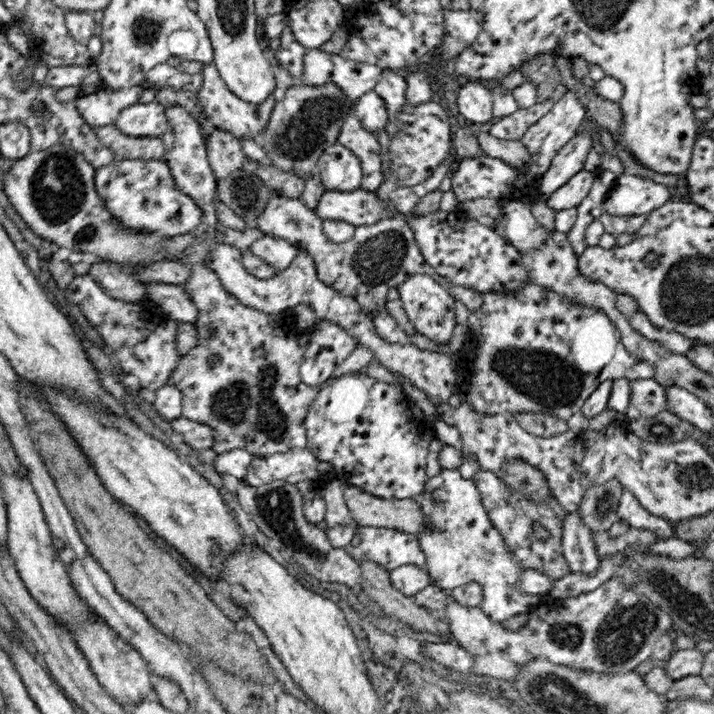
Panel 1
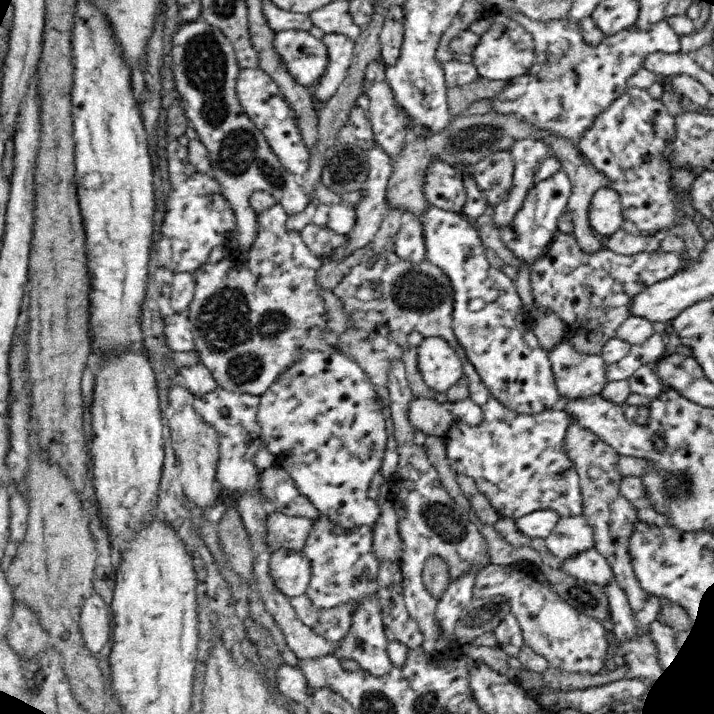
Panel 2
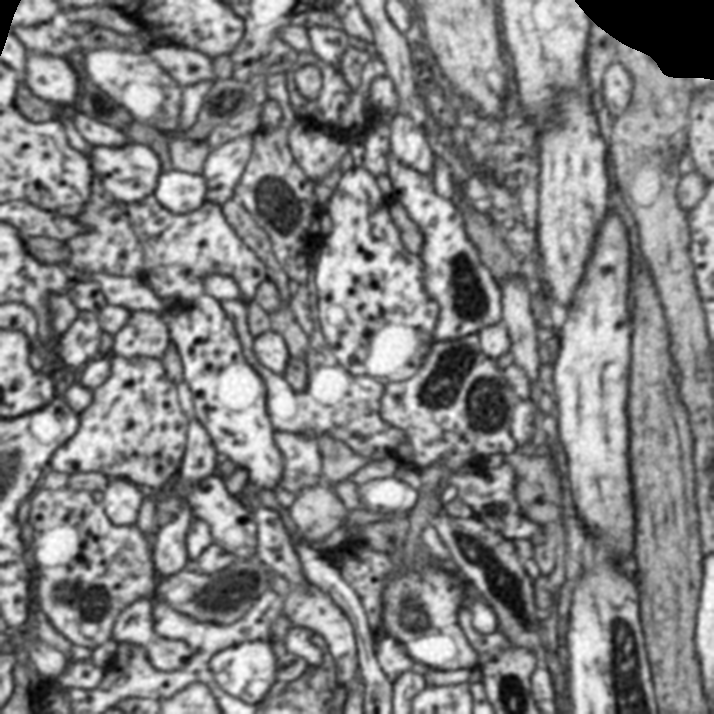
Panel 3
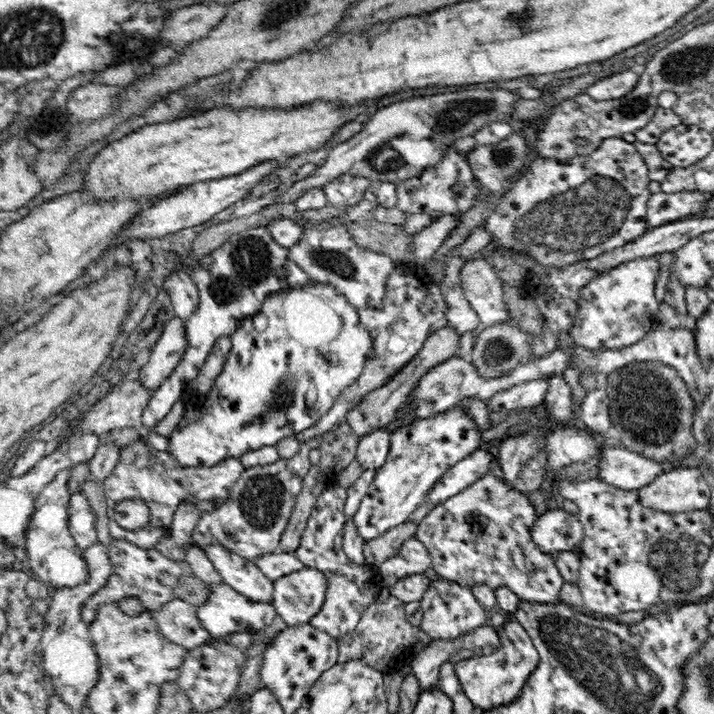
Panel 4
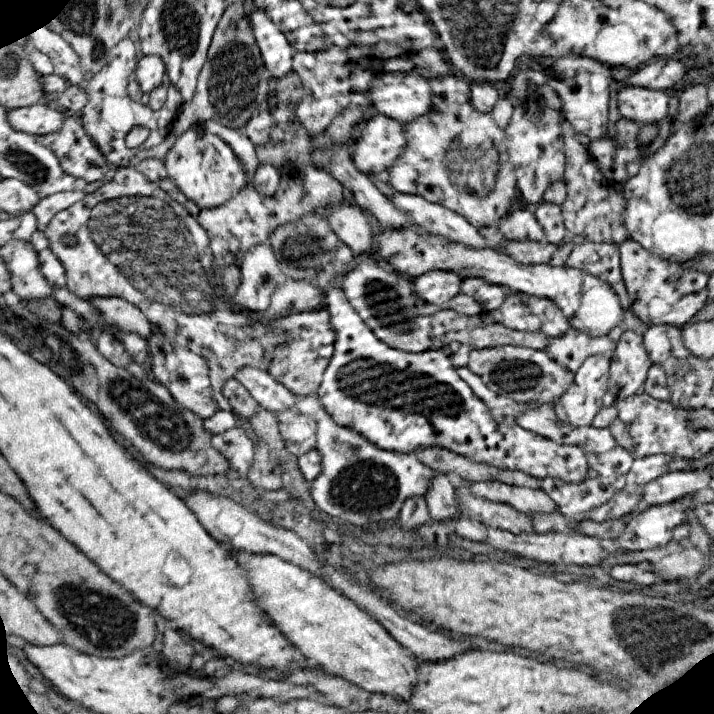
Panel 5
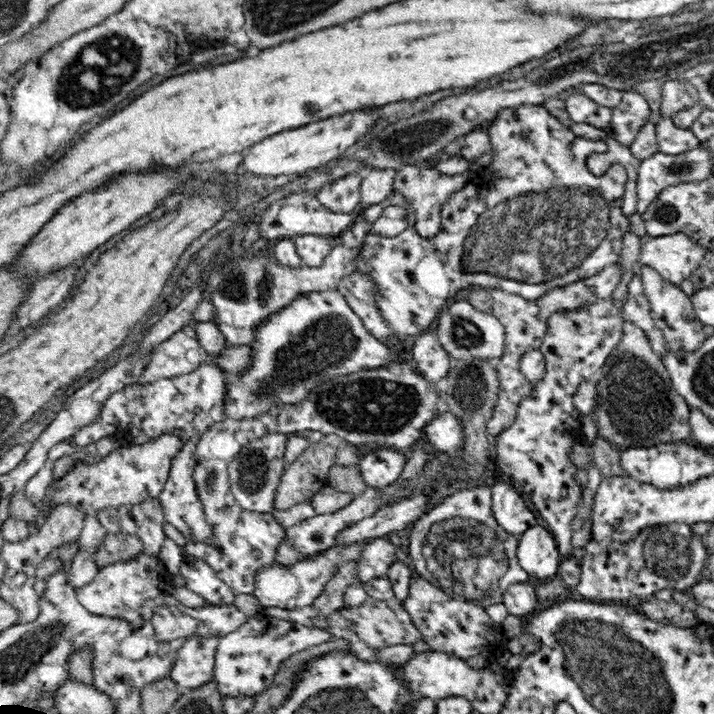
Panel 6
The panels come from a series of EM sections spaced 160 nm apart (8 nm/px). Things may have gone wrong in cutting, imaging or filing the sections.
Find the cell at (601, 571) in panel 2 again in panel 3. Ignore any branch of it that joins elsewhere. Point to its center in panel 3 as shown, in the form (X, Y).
(97, 135)

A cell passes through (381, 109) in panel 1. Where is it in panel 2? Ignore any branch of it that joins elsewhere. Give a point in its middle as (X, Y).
(495, 173)

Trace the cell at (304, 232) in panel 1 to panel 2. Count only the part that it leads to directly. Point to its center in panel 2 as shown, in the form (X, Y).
(387, 298)

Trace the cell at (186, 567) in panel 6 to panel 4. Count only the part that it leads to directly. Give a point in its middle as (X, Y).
(232, 611)

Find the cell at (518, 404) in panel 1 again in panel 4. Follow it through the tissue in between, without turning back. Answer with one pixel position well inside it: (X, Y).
(351, 590)

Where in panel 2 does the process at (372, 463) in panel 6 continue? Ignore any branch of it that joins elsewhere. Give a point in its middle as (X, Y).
(439, 362)

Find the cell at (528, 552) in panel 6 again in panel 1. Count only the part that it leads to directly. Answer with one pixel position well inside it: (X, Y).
(475, 102)

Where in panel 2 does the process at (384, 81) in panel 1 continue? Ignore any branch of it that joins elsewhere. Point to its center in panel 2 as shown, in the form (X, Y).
(528, 152)

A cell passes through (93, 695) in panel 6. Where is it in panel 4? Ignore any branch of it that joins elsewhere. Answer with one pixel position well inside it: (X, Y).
(68, 654)

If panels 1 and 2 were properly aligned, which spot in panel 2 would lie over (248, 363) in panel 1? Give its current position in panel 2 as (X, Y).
(254, 298)

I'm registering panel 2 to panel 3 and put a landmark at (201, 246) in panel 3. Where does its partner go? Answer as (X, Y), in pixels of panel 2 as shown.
(514, 468)

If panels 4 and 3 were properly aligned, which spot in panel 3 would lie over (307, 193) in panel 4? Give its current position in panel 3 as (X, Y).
(518, 379)

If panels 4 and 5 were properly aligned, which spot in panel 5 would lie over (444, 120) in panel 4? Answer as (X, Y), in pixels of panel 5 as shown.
(115, 396)

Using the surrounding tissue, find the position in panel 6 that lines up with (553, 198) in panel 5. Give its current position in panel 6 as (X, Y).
(405, 602)

